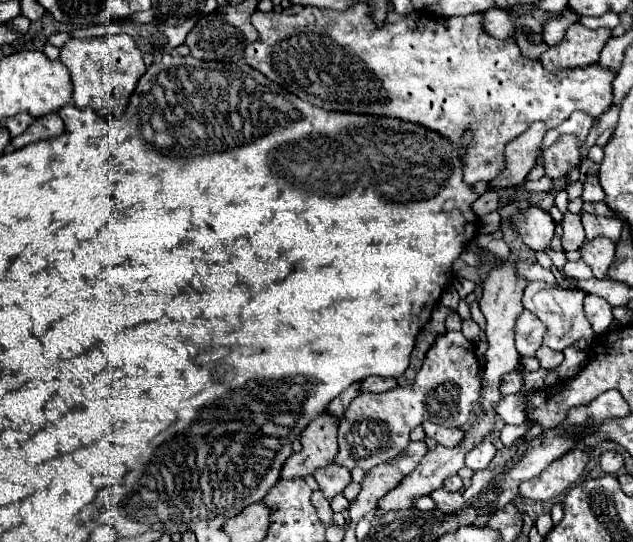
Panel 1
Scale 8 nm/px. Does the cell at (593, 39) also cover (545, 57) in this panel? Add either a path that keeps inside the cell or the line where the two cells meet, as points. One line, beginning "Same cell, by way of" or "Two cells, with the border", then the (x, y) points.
Same cell, by way of (555, 58), (548, 54)

